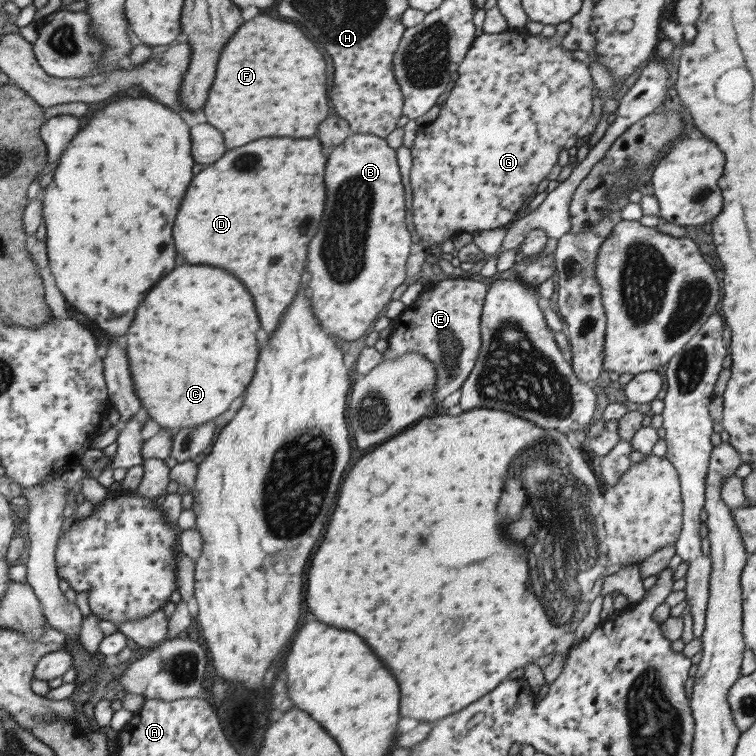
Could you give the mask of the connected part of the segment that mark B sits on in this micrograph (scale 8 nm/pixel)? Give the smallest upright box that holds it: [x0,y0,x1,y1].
[308,134,412,341]

